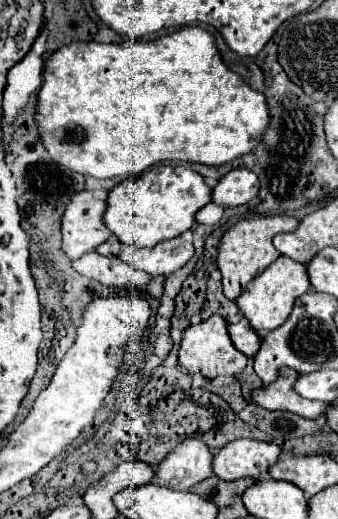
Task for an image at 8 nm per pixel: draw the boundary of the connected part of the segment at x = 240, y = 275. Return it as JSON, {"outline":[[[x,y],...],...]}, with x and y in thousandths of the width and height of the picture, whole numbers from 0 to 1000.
{"outline":[[[790,416],[790,420],[707,424],[683,443],[666,447],[654,474],[648,474],[642,509],[648,509],[648,520],[660,528],[660,563],[672,574],[701,578],[701,570],[719,563],[719,555],[731,555],[731,547],[766,524],[778,524],[790,513],[802,513],[814,505],[814,497],[831,493],[820,486],[820,478],[808,474],[808,459],[831,447],[873,447],[873,435],[885,435],[879,420]]]}

